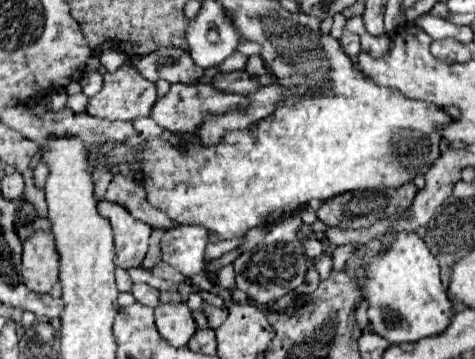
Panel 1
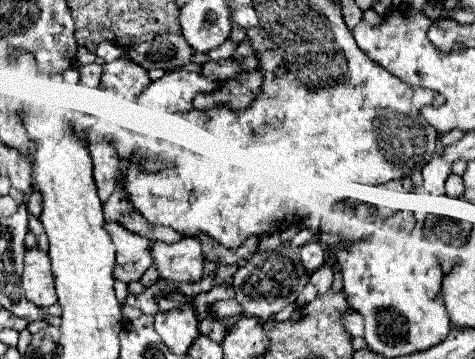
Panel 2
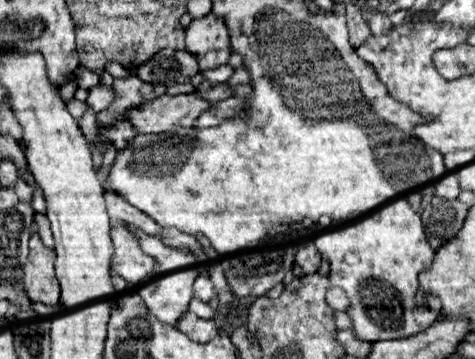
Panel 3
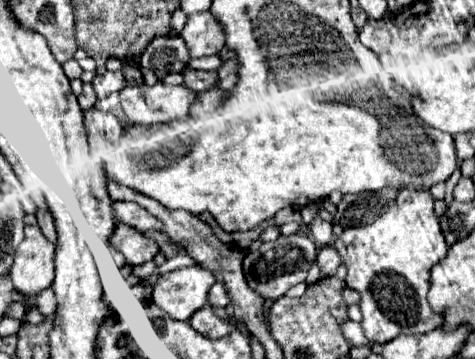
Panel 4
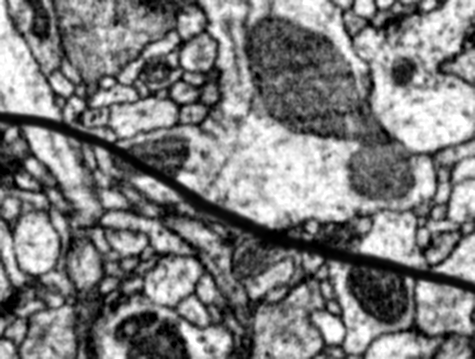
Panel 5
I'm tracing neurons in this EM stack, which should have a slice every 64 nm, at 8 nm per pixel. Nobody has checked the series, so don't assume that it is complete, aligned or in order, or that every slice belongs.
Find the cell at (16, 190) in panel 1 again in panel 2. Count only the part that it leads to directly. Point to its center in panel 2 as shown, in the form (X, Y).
(5, 207)

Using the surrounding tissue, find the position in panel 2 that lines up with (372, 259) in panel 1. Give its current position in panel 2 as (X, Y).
(375, 269)

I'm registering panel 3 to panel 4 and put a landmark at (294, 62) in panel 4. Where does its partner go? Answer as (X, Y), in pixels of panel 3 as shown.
(290, 76)

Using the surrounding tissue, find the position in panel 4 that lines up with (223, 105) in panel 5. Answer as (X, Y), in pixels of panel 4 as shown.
(229, 92)

